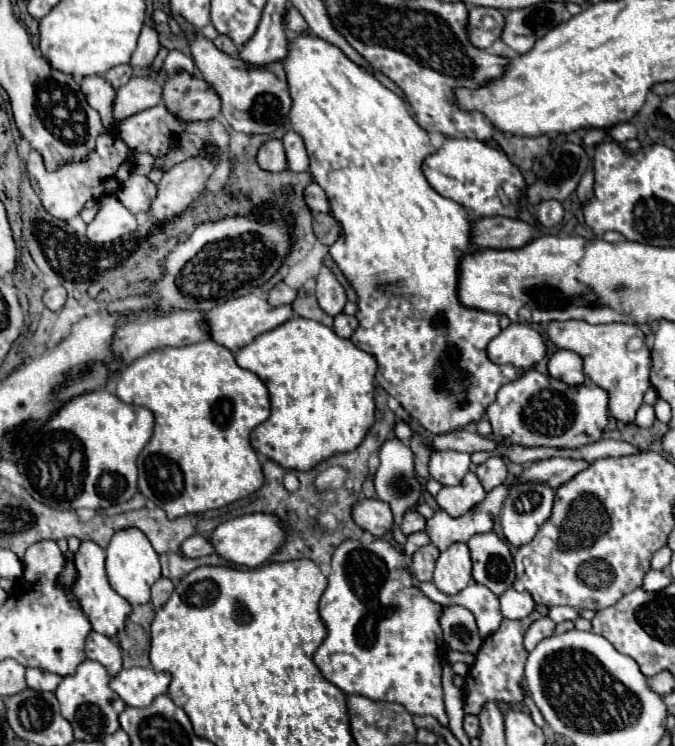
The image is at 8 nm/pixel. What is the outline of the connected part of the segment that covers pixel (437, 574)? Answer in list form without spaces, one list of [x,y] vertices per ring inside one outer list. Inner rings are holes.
[[[454,543],[440,553],[434,569],[434,585],[446,593],[456,595],[472,581],[472,561],[466,543]]]

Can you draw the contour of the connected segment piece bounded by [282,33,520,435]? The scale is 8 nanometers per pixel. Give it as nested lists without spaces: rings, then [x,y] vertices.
[[[298,33],[290,43],[288,43],[288,55],[282,61],[284,63],[284,71],[286,71],[286,79],[288,79],[288,89],[290,89],[290,99],[292,99],[292,109],[290,109],[290,123],[292,129],[304,137],[308,155],[310,155],[310,173],[314,177],[314,181],[324,189],[328,203],[330,203],[330,213],[336,217],[336,221],[342,227],[342,237],[330,247],[330,255],[332,259],[338,263],[338,267],[342,269],[342,273],[348,277],[348,281],[352,283],[352,287],[358,293],[358,313],[356,319],[360,321],[358,329],[352,335],[352,343],[374,355],[376,363],[378,363],[378,373],[376,373],[376,381],[378,385],[382,385],[392,397],[396,397],[400,401],[400,405],[432,435],[442,435],[442,433],[450,433],[454,429],[462,429],[466,425],[472,425],[480,419],[484,419],[484,409],[496,399],[496,393],[502,385],[514,381],[520,373],[516,367],[512,365],[496,365],[486,357],[486,345],[490,343],[490,339],[494,339],[500,333],[500,325],[498,325],[498,315],[486,313],[486,311],[478,311],[478,309],[468,309],[462,307],[456,295],[456,281],[458,281],[458,263],[460,257],[464,253],[470,253],[474,249],[474,245],[470,243],[470,217],[464,211],[464,207],[460,207],[458,203],[454,203],[452,199],[446,199],[442,195],[438,195],[428,181],[422,175],[422,161],[424,157],[432,155],[436,149],[430,143],[428,133],[414,121],[414,117],[408,113],[406,103],[388,87],[384,87],[366,67],[356,65],[352,59],[348,59],[336,45],[328,43],[326,39],[312,35],[312,33]]]

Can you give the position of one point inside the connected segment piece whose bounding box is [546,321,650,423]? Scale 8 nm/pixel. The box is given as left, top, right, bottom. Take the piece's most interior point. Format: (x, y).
(610, 360)

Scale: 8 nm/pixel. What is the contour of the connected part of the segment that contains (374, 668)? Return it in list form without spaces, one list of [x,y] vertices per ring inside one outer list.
[[[384,539],[344,541],[332,555],[332,573],[328,577],[328,587],[320,599],[318,611],[326,627],[326,637],[312,659],[322,675],[344,693],[358,693],[380,701],[396,701],[404,705],[410,713],[432,715],[442,727],[448,729],[448,717],[444,711],[440,685],[440,665],[446,653],[438,625],[440,605],[428,601],[420,593],[416,581],[408,571],[410,561],[410,555],[392,547]]]

